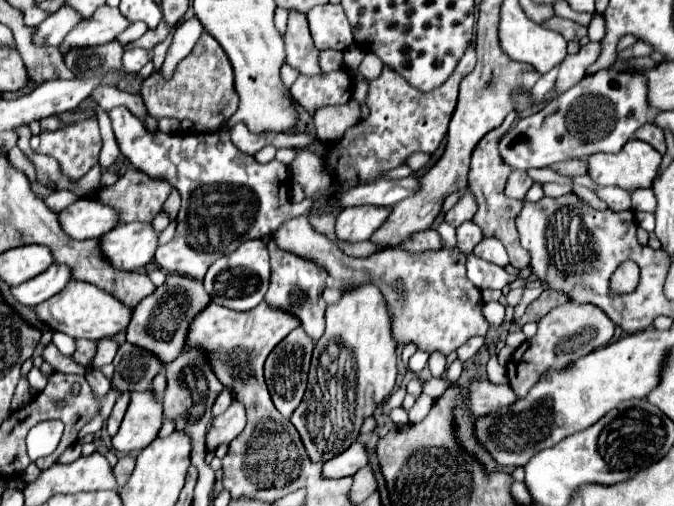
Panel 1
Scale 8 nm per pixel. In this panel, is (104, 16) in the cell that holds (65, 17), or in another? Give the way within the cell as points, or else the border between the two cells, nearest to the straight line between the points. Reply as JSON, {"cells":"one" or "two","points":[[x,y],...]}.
{"cells":"two","points":[[59,47],[66,39],[66,36],[85,19]]}

